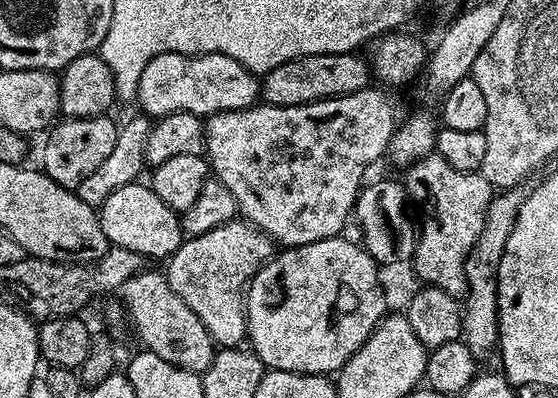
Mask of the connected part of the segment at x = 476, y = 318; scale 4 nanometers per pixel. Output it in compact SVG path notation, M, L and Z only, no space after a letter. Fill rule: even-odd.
M513 188L497 193L488 205L488 210L484 214L484 227L482 236L474 244L470 256L466 262L466 280L468 281L468 292L462 298L462 328L460 329L462 341L470 348L470 352L477 356L483 356L497 349L500 329L496 321L498 320L498 304L496 303L496 266L500 262L502 252L506 248L506 240L510 240L510 228L514 228L514 220L518 216L518 208L522 201L522 194L519 189Z

